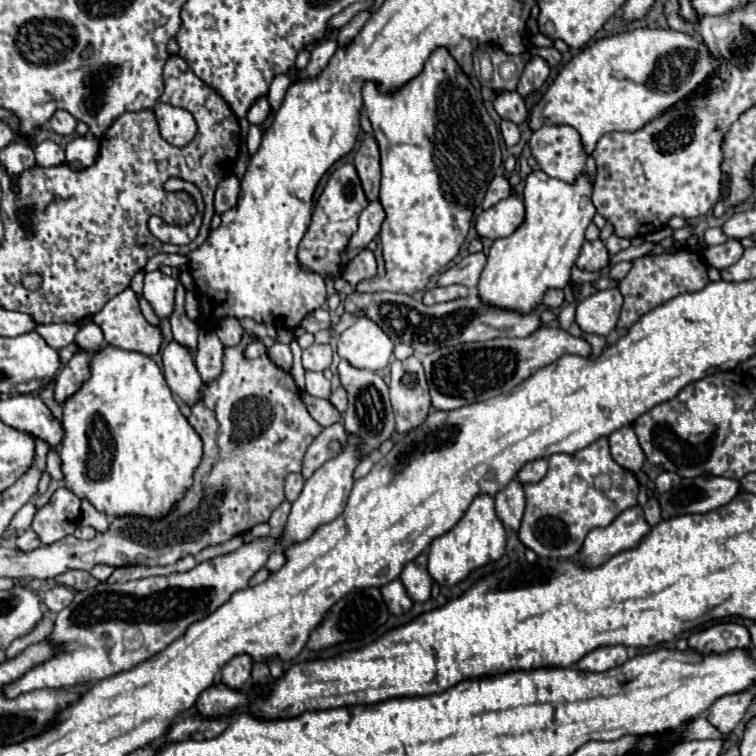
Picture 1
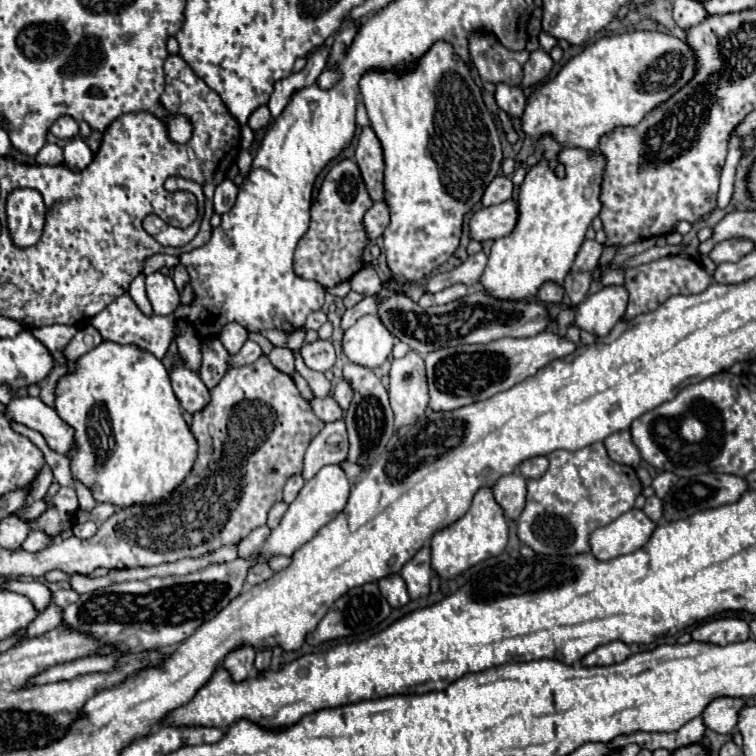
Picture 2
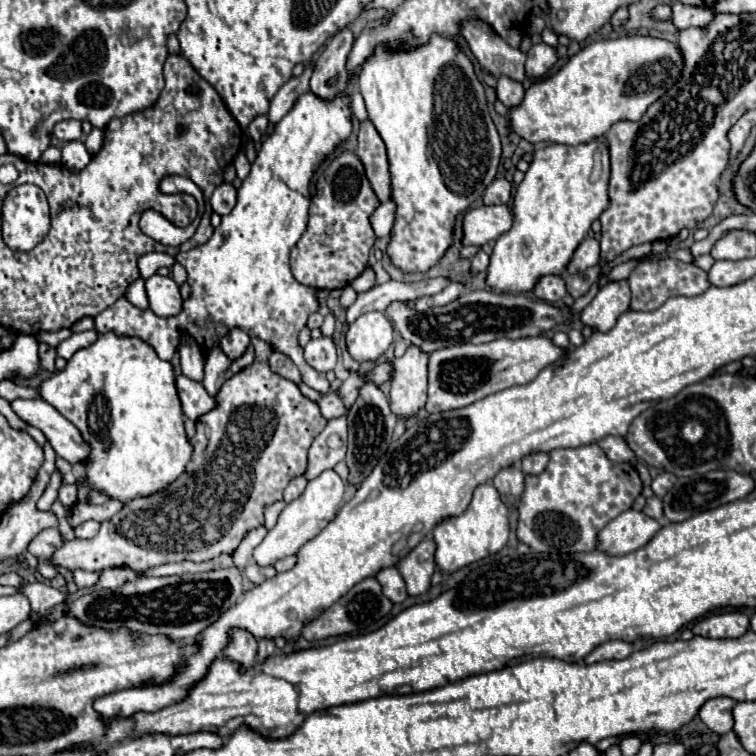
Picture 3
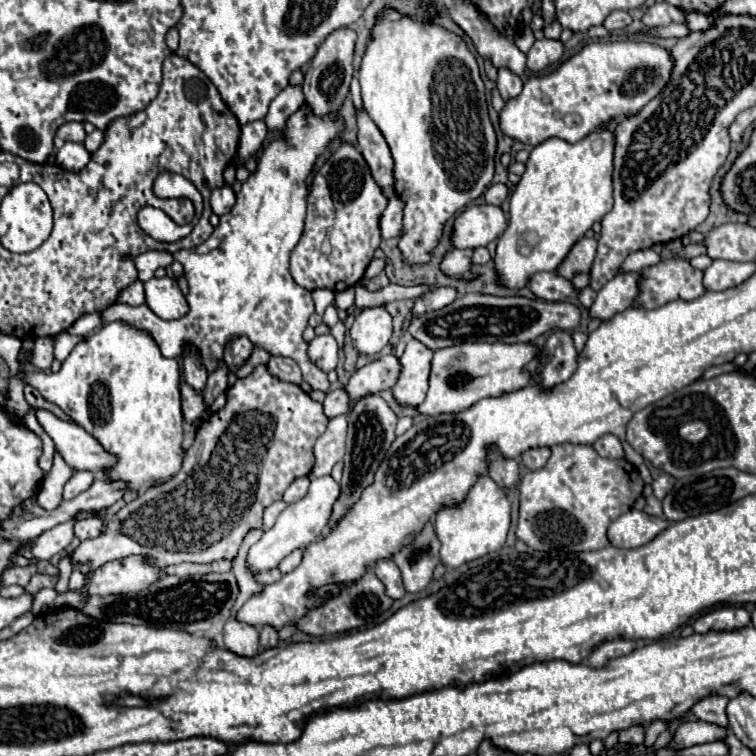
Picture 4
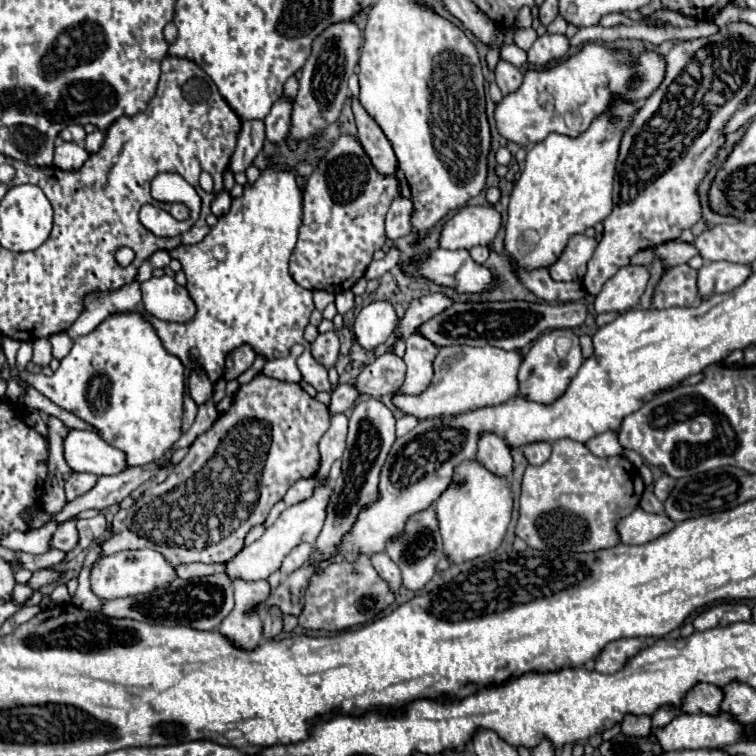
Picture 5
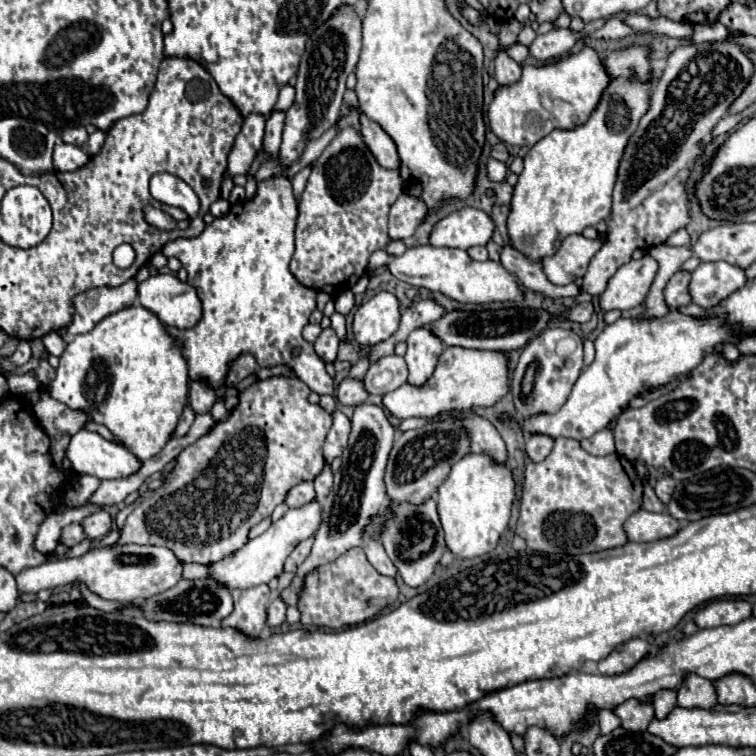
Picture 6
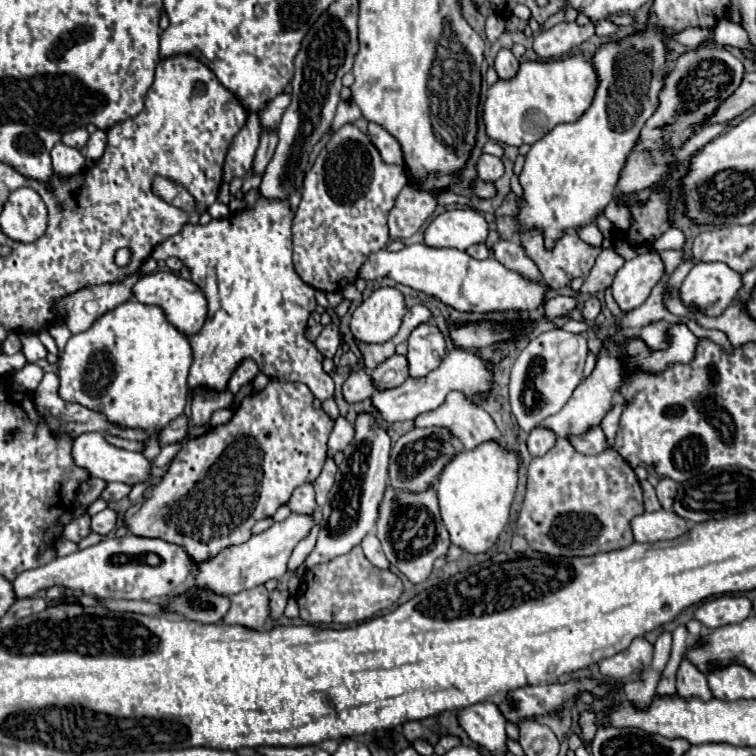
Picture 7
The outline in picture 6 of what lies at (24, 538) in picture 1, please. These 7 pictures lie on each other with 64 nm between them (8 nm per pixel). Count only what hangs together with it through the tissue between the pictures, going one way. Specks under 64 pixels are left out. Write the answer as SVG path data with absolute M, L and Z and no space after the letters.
M68 524L62 530L62 536L60 536L60 542L62 544L76 546L80 540L84 540L84 528L82 528L82 524Z

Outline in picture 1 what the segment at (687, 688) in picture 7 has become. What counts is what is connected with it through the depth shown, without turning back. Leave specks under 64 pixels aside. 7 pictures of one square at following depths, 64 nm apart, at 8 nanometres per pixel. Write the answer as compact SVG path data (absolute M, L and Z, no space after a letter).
M740 692L736 696L722 696L708 710L708 722L722 734L730 734L740 724L746 708L752 702L752 692Z

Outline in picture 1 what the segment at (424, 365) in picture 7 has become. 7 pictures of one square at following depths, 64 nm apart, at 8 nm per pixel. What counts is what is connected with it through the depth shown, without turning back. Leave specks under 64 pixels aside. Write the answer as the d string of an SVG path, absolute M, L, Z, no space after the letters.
M416 356L394 360L390 370L390 402L396 416L396 430L408 432L424 422L430 410L428 382Z

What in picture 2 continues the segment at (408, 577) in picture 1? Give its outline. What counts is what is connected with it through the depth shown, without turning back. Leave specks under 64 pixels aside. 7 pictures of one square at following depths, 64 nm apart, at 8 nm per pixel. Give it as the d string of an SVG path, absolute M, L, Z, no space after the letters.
M422 546L400 570L400 576L404 578L408 586L410 598L422 598L430 592L430 578L432 578L432 566L430 566L430 546Z

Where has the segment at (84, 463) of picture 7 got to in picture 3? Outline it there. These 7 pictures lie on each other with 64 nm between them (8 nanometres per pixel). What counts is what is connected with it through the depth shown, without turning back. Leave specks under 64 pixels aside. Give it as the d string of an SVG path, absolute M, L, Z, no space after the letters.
M16 398L10 402L12 410L30 426L36 426L44 432L48 442L52 444L54 452L70 462L72 466L88 462L90 456L90 444L82 438L80 430L68 422L56 408L46 404L44 400L22 400Z

